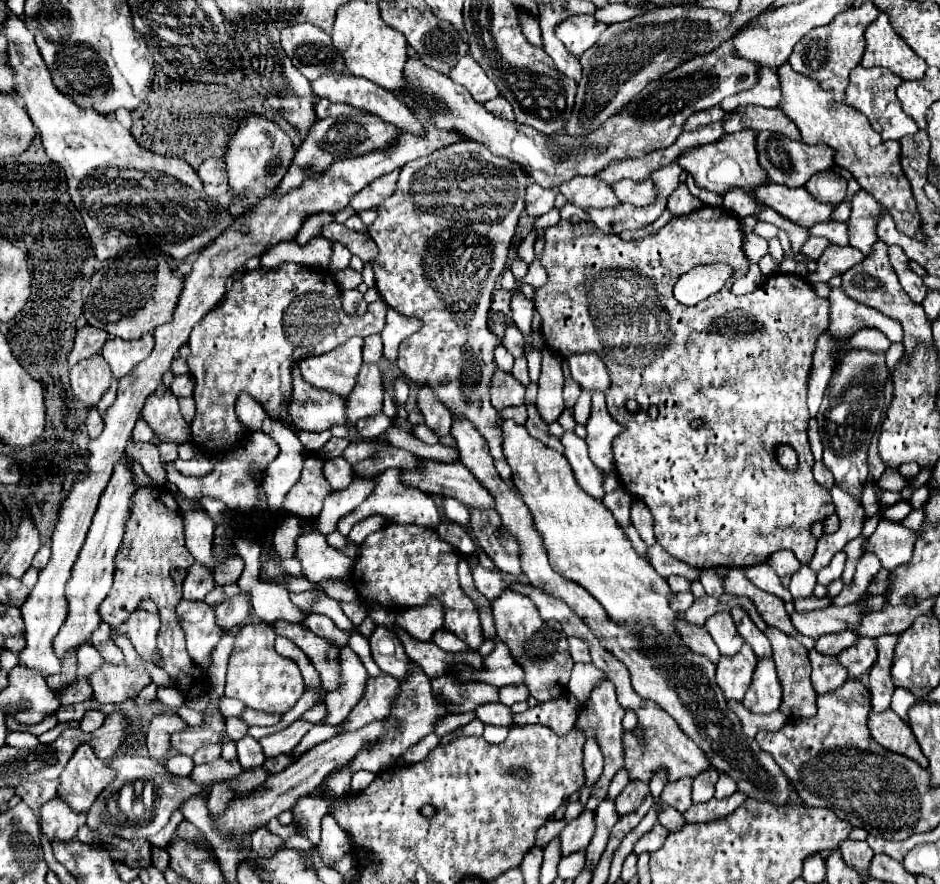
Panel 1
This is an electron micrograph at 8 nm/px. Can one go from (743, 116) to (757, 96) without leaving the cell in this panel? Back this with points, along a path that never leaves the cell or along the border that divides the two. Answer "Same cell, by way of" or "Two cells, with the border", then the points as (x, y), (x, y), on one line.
Two cells, with the border (726, 113), (729, 114), (729, 112), (733, 112), (733, 110), (736, 110), (739, 106), (757, 105), (764, 106), (765, 108), (778, 107)

